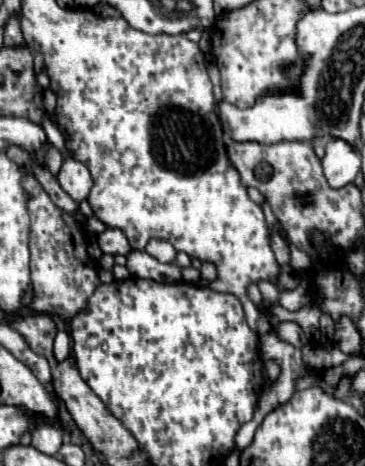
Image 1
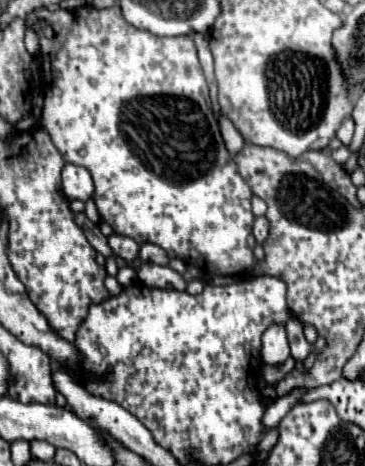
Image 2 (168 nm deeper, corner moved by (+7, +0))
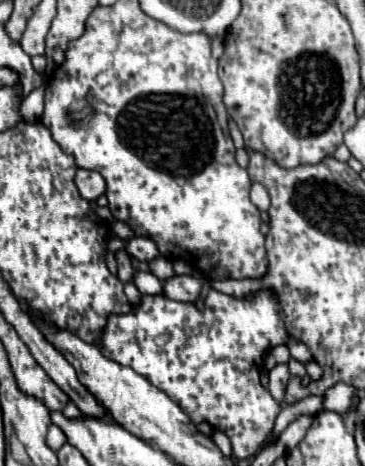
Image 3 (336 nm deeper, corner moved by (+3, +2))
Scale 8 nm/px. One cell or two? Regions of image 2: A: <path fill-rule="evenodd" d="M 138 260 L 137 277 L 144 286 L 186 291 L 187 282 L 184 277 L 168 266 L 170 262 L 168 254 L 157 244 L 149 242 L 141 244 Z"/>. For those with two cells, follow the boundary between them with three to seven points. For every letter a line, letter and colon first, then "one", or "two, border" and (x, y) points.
A: two, border (139, 262), (148, 261), (167, 266)

